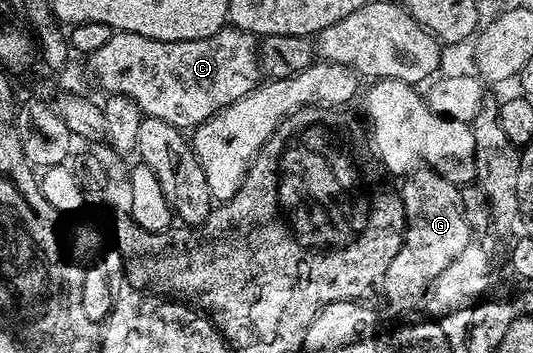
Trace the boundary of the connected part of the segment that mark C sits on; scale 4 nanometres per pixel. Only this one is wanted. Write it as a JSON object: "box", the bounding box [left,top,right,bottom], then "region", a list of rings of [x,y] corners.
{"box":[88,25,263,129],"region":[[[232,25],[222,27],[210,39],[178,43],[114,31],[107,45],[99,45],[88,56],[89,71],[105,93],[126,95],[135,101],[142,116],[192,129],[259,86],[263,72],[257,59],[258,46],[258,36]]]}

